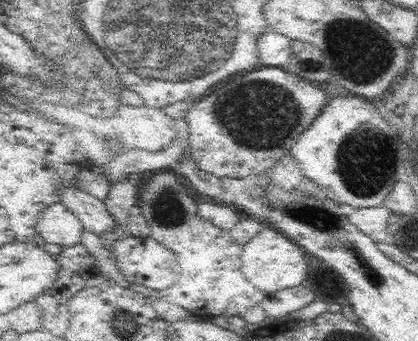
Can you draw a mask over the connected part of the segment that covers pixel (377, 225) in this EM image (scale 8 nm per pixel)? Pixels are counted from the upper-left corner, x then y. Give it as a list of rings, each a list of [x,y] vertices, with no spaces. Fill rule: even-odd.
[[[386,206],[364,207],[348,210],[350,224],[357,226],[374,240],[386,238],[386,228],[391,215]]]

